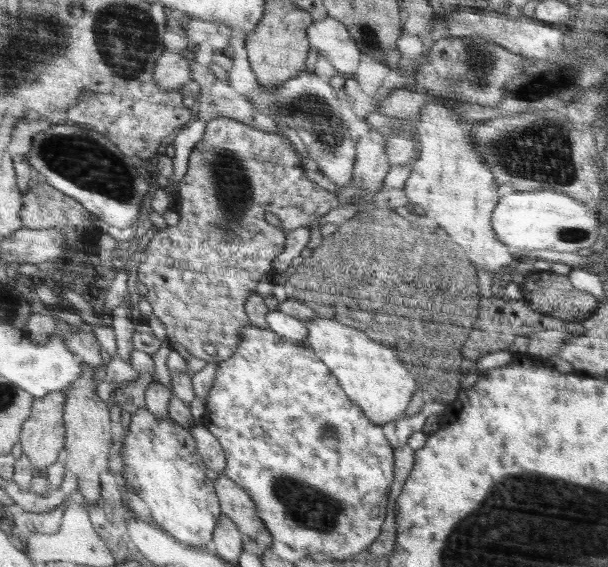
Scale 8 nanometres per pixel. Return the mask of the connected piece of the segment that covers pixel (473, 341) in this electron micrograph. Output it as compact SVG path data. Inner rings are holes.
M490 293L485 297L482 301L482 311L478 313L478 323L475 324L474 331L471 332L470 339L465 345L467 359L478 360L488 353L507 350L510 345L513 345L518 335L527 336L549 328L563 327L563 329L569 329L574 336L583 335L587 332L581 322L567 322L537 312L533 308L529 308L523 299L497 298ZM485 297L489 297L489 299L485 299Z

